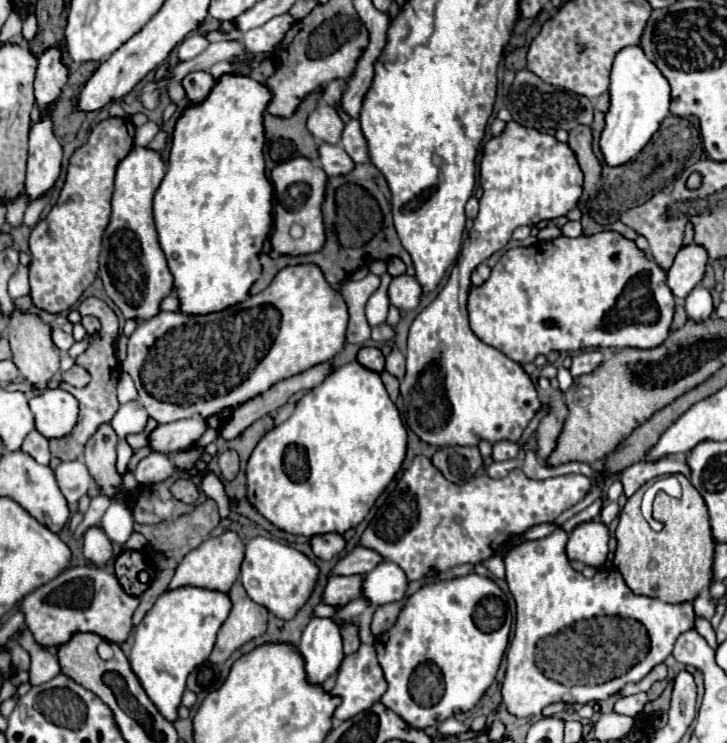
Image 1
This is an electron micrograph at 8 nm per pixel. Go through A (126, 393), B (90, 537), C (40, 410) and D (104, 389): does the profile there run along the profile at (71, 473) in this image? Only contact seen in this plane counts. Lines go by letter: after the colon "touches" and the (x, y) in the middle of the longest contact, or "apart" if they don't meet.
A: apart
B: apart
C: apart
D: touches (69, 460)

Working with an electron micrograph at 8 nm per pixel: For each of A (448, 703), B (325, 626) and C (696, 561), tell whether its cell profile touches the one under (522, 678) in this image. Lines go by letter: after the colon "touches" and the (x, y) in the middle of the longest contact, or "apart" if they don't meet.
A: touches (508, 643)
B: apart
C: touches (642, 594)

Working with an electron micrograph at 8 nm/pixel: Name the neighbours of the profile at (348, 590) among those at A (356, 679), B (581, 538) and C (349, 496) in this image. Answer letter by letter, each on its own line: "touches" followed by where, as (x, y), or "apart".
A: apart
B: apart
C: apart

